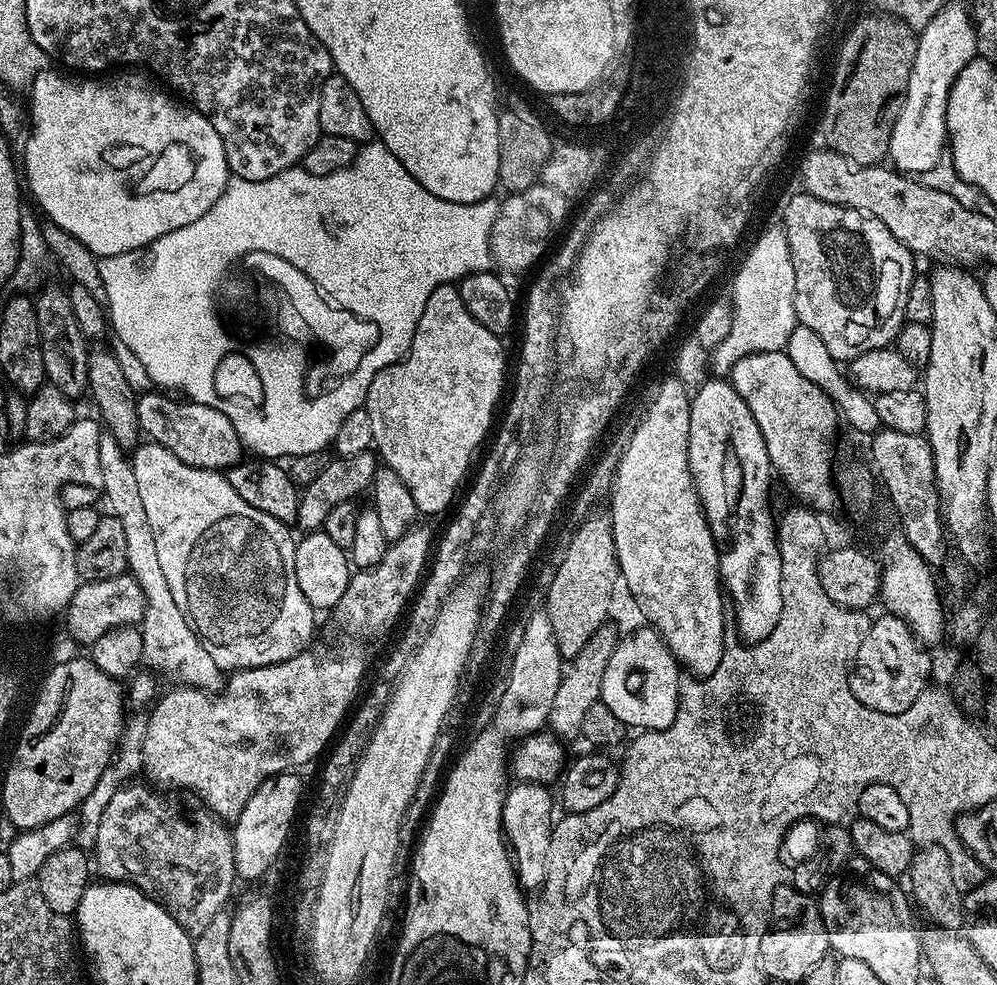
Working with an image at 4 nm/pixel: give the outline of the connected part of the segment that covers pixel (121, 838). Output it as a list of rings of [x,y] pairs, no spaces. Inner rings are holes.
[[[125,783],[110,798],[110,802],[106,805],[105,813],[102,814],[102,822],[98,822],[98,834],[96,835],[96,843],[94,851],[96,851],[96,860],[94,856],[94,868],[101,872],[103,879],[108,882],[123,882],[125,884],[133,884],[140,892],[145,892],[151,900],[157,900],[163,908],[170,914],[170,918],[174,918],[178,922],[178,926],[182,926],[182,930],[186,930],[188,935],[195,938],[202,934],[202,930],[206,930],[206,926],[210,926],[210,922],[214,922],[214,918],[219,912],[225,911],[228,899],[232,896],[232,883],[237,883],[236,867],[234,866],[234,846],[232,845],[232,833],[229,825],[216,816],[212,811],[200,810],[197,816],[191,816],[184,808],[175,808],[166,797],[155,787],[144,784]]]

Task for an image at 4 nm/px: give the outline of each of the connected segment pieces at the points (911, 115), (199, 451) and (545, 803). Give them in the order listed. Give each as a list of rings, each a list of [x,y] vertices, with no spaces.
[[[947,2],[930,18],[927,25],[919,29],[912,73],[908,78],[908,86],[905,88],[904,95],[896,109],[896,118],[892,121],[892,133],[889,134],[886,145],[886,156],[892,159],[890,164],[895,171],[905,174],[928,172],[939,162],[940,155],[943,152],[945,155],[946,137],[948,135],[948,123],[946,122],[948,94],[960,71],[970,61],[977,59],[978,56],[976,51],[976,31],[972,28],[969,9],[963,3],[960,4]]]
[[[141,391],[136,398],[140,431],[151,443],[160,444],[166,450],[170,450],[170,454],[174,454],[174,458],[178,458],[187,464],[192,464],[195,468],[227,470],[231,468],[232,465],[240,463],[242,459],[240,435],[236,433],[236,428],[231,425],[230,420],[222,410],[211,408],[205,404],[185,402],[183,399],[180,399],[181,401],[164,400],[165,393],[163,391],[152,391],[156,392],[143,393]]]
[[[516,782],[512,788],[509,787],[504,794],[504,818],[502,821],[502,828],[504,839],[506,841],[507,847],[510,849],[510,859],[514,865],[514,871],[516,874],[516,878],[519,884],[519,887],[524,890],[529,890],[528,888],[539,889],[544,882],[544,873],[548,871],[548,855],[550,854],[550,838],[552,837],[552,830],[554,827],[554,815],[552,816],[552,800],[554,804],[554,796],[547,792],[546,789],[543,788],[542,785],[536,784],[540,782]]]

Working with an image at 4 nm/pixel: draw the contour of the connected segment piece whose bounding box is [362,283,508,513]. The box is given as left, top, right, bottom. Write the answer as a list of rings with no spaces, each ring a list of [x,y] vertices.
[[[455,283],[443,284],[432,291],[430,298],[426,298],[426,310],[422,310],[422,318],[418,318],[418,326],[412,339],[412,345],[408,348],[408,355],[396,364],[386,366],[376,375],[374,382],[370,382],[370,390],[364,397],[362,406],[370,414],[370,423],[374,429],[372,442],[375,451],[378,453],[379,459],[387,467],[396,471],[398,478],[402,478],[406,490],[410,490],[417,509],[421,513],[440,512],[455,498],[456,491],[459,490],[460,483],[463,482],[464,475],[467,474],[468,467],[472,464],[472,455],[479,450],[480,443],[484,439],[486,439],[485,441],[489,439],[490,433],[493,431],[492,415],[496,412],[496,403],[499,402],[500,395],[505,395],[504,371],[508,368],[507,362],[504,361],[504,348],[500,345],[500,340],[501,337],[497,333],[491,332],[486,326],[482,326],[482,322],[478,322],[474,318],[474,314],[470,314],[470,310],[466,310],[466,302],[462,302],[462,294]]]

